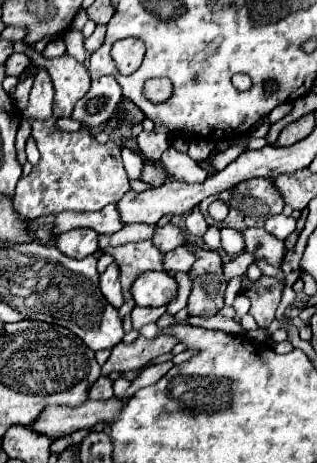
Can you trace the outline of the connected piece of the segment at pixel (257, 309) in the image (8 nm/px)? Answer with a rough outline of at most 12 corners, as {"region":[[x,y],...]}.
{"region":[[263,275],[243,277],[241,293],[251,299],[249,313],[267,329],[281,303],[283,283]]}

